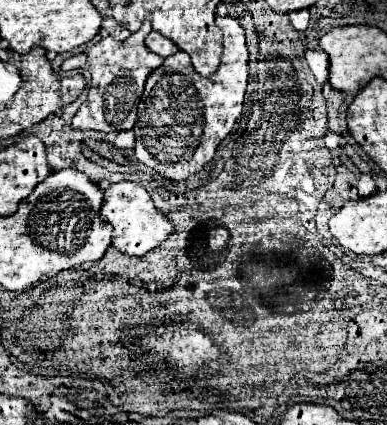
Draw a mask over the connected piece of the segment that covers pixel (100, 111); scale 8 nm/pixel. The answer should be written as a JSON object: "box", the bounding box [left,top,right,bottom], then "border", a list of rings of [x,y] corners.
{"box":[62,19,162,133],"border":[[[146,19],[142,27],[132,33],[126,41],[116,41],[114,37],[104,37],[88,51],[74,55],[62,63],[62,69],[82,69],[90,73],[90,87],[88,87],[88,103],[82,103],[72,119],[72,129],[94,129],[102,133],[124,131],[132,129],[136,123],[136,109],[138,99],[144,91],[146,77],[150,71],[162,65],[162,57],[152,53],[144,45],[144,37],[152,31],[150,21]]]}

